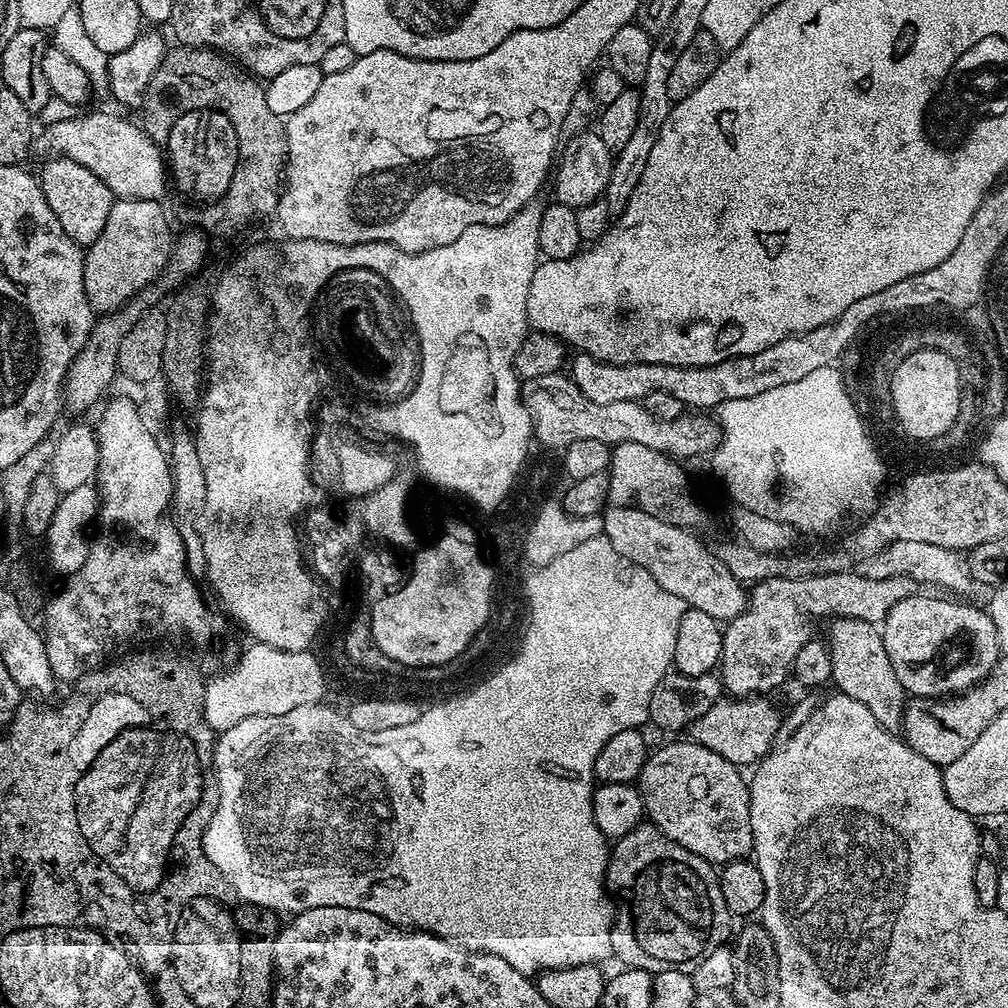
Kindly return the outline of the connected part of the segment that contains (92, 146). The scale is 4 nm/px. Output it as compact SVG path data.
M92 112L89 116L73 115L70 120L63 120L57 124L47 125L44 140L53 148L53 153L61 157L78 162L86 166L86 170L93 172L103 184L111 190L113 197L126 200L154 200L159 201L164 187L169 187L170 172L166 167L166 157L159 144L155 144L148 137L139 123L131 124L120 116L111 116L108 112Z

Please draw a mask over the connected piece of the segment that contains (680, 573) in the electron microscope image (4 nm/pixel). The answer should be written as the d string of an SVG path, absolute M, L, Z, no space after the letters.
M609 506L602 513L603 535L630 562L642 566L646 574L658 582L663 592L682 598L688 608L706 610L710 618L727 622L738 618L748 605L749 589L730 574L726 566L711 553L709 545L700 542L689 529L662 522L654 514L646 514L641 508Z

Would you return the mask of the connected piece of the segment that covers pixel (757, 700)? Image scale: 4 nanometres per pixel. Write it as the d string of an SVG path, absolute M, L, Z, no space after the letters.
M760 694L743 698L721 698L690 729L691 739L706 746L706 750L714 750L714 754L722 754L730 763L737 766L755 766L764 759L777 743L776 735L782 728L782 712L771 704L771 699Z

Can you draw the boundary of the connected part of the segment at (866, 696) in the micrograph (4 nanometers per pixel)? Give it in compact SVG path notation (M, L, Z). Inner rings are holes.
M845 616L835 617L831 621L826 635L826 643L832 655L831 683L837 684L839 691L850 698L858 698L874 718L889 730L901 727L904 718L906 693L894 666L890 663L890 654L886 654L884 637L877 625L865 620L855 620Z

